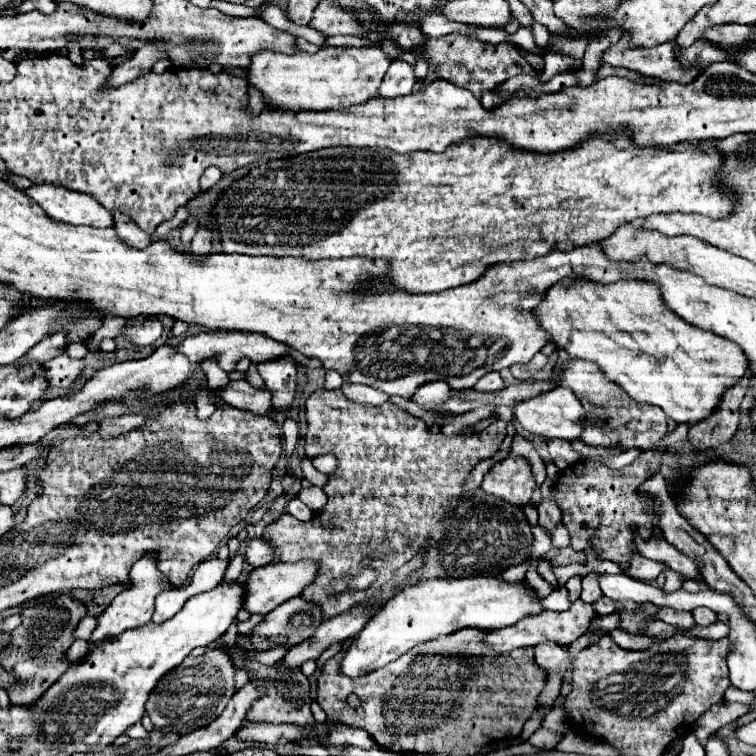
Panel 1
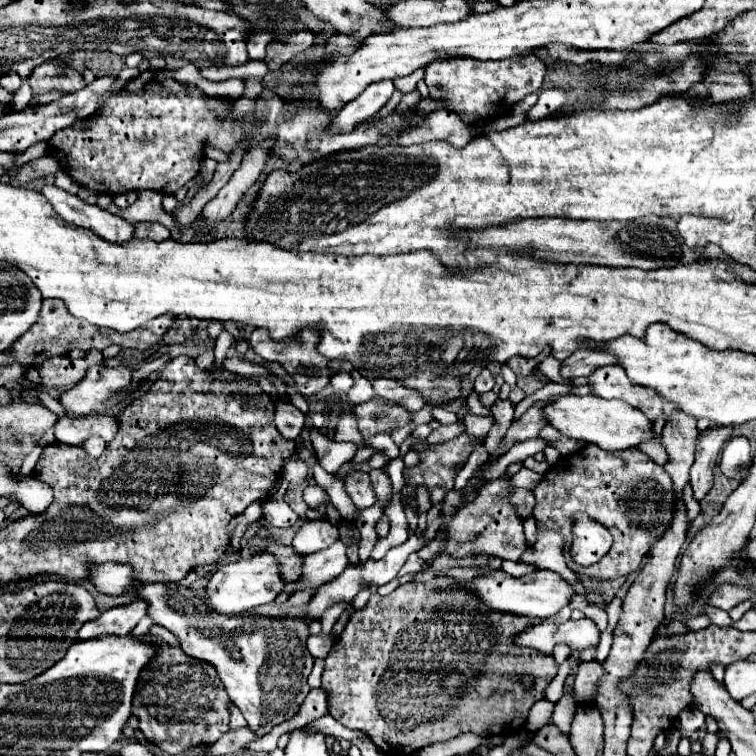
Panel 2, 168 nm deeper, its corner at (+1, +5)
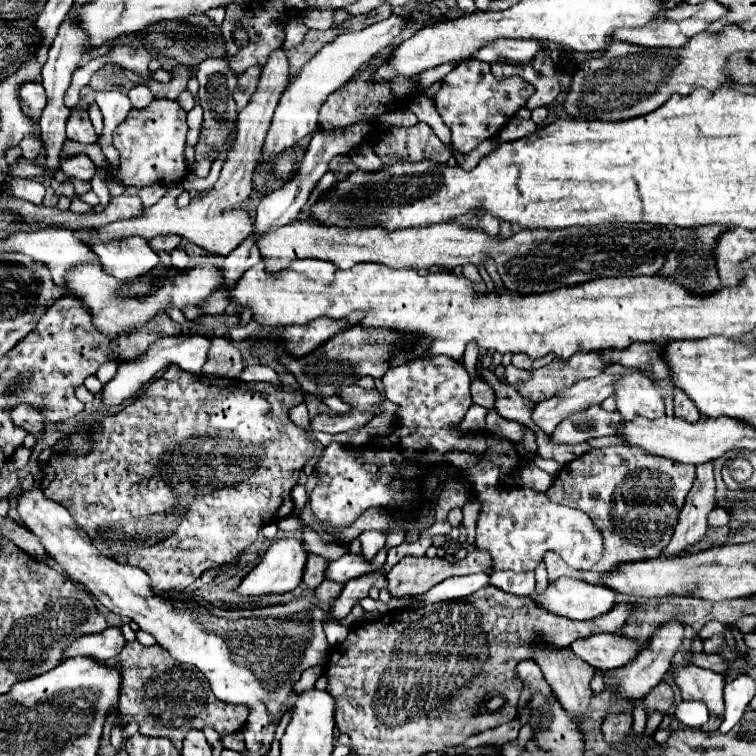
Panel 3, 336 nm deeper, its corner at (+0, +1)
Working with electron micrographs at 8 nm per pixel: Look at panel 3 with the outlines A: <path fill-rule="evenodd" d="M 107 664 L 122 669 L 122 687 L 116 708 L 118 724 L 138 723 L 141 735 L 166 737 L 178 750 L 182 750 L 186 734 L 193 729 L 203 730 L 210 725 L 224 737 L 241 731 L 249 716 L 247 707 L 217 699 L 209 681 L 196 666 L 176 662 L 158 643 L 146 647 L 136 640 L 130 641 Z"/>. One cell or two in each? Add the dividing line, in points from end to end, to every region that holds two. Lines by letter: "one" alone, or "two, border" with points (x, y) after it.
A: one

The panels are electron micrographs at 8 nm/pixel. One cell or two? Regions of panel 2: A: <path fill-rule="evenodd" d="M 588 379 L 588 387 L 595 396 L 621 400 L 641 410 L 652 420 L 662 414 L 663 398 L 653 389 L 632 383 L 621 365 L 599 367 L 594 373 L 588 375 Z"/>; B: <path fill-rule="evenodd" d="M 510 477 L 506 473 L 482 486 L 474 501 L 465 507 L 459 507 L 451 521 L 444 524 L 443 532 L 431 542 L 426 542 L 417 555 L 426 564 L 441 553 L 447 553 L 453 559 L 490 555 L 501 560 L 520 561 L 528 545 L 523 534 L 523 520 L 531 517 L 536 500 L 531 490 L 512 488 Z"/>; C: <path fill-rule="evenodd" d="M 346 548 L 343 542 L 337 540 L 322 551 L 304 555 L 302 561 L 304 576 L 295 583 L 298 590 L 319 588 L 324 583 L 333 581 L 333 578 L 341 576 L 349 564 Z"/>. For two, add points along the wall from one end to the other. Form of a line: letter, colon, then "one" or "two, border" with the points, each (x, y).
A: one
B: two, border (512, 488), (508, 493), (508, 501), (522, 520)
C: one

